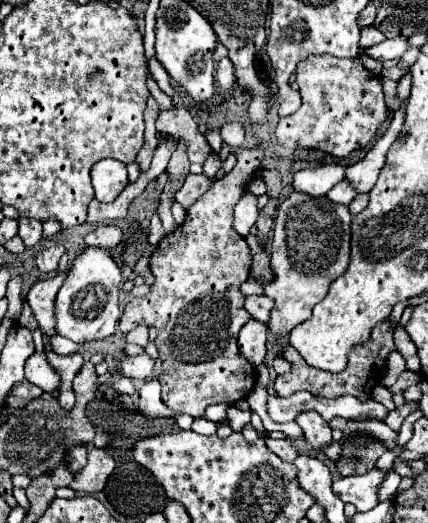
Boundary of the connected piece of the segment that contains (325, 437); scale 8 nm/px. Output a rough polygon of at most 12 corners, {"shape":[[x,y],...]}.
{"shape":[[316,411],[298,413],[304,439],[320,451],[332,441],[332,429]]}

